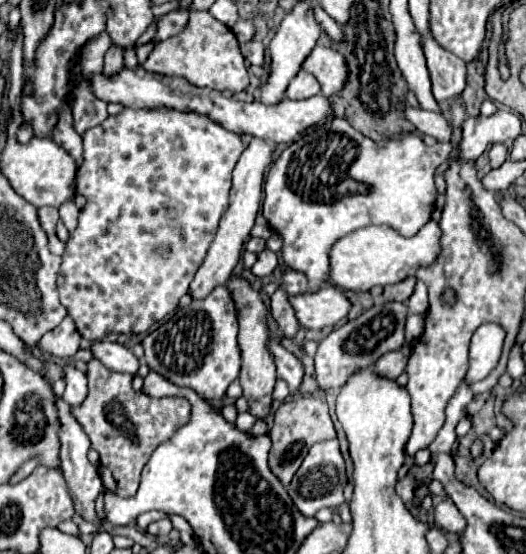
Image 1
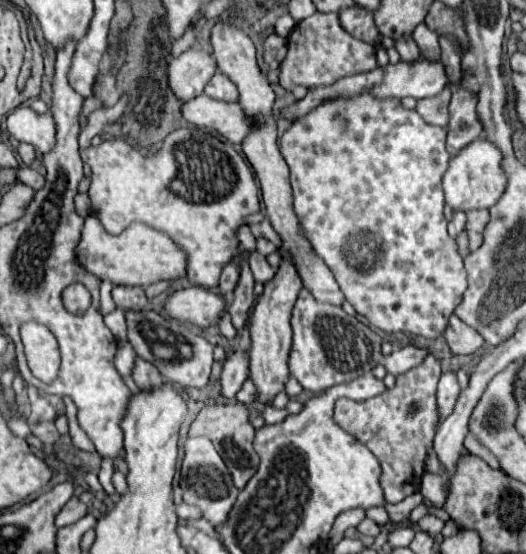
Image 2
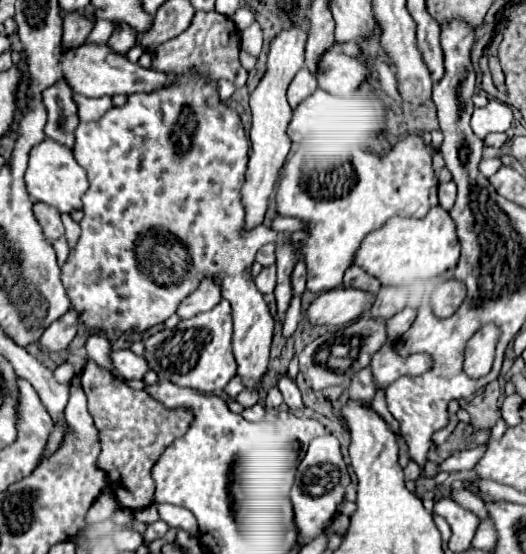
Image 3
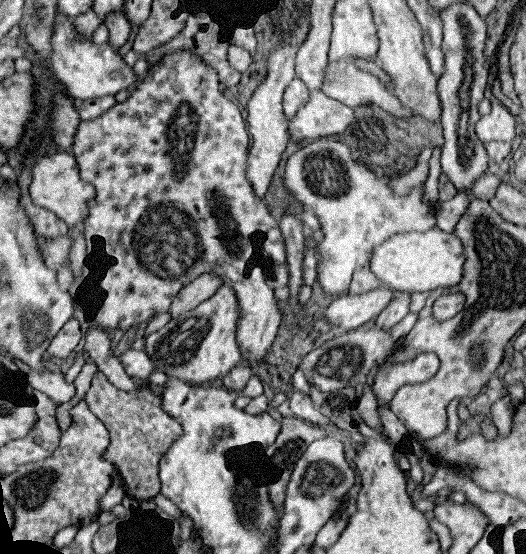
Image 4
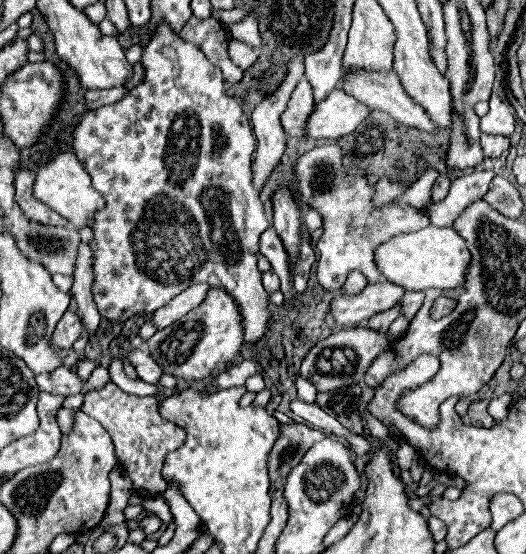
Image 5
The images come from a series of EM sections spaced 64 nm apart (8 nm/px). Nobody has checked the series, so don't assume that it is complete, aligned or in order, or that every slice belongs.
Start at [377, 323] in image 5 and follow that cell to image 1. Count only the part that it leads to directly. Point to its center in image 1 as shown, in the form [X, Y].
[401, 292]

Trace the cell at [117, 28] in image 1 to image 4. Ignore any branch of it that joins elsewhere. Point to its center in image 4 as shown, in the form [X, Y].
[108, 0]

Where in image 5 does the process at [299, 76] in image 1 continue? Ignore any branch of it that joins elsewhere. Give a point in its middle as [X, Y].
[303, 101]

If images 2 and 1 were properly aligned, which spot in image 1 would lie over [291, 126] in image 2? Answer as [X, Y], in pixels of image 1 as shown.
[234, 126]

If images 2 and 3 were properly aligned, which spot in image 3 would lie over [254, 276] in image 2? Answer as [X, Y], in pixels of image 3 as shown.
[270, 283]

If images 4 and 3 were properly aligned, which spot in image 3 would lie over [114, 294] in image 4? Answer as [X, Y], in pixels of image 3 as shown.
[111, 293]

